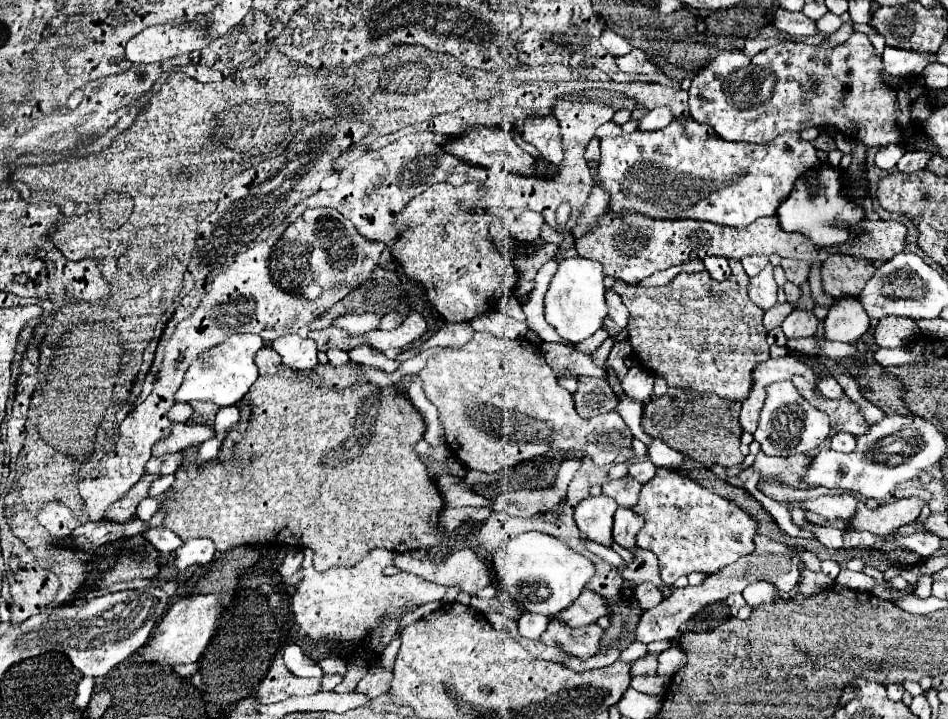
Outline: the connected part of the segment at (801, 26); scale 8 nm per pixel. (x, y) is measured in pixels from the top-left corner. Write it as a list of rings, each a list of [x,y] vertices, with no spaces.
[[[778,9],[776,17],[774,17],[774,25],[794,37],[812,37],[818,35],[816,23],[812,19],[808,19],[804,13],[792,13],[786,9]]]

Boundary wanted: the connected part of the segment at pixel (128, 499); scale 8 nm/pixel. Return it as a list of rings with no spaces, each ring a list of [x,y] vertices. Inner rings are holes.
[[[144,475],[120,501],[112,503],[108,507],[108,511],[104,513],[104,519],[106,521],[114,521],[114,523],[126,523],[128,519],[132,519],[134,511],[136,511],[136,505],[148,497],[148,489],[152,485],[152,481],[156,481],[158,477],[150,477],[150,475]]]

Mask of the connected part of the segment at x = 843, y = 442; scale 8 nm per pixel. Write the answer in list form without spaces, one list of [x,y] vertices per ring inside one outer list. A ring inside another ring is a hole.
[[[838,433],[830,439],[830,447],[834,451],[844,451],[844,453],[852,453],[856,449],[856,437],[850,433]]]

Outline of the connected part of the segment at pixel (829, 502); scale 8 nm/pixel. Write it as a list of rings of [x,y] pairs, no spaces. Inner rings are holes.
[[[848,493],[842,495],[826,495],[826,497],[816,497],[816,499],[806,499],[806,501],[786,501],[792,507],[804,509],[804,511],[812,511],[818,513],[826,519],[850,519],[850,515],[854,515],[854,505],[858,503],[858,499],[854,499]]]

